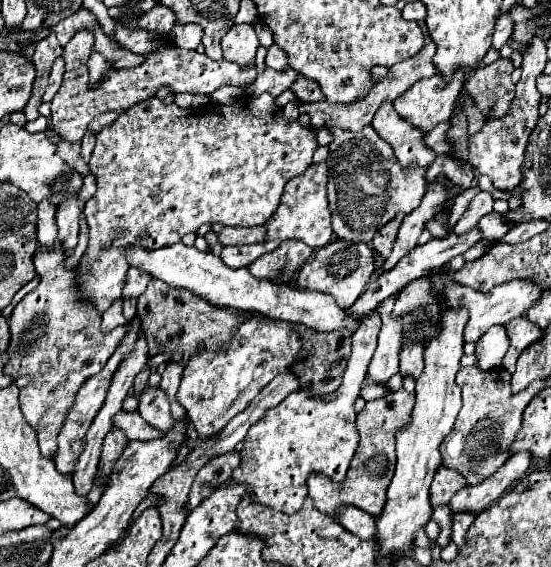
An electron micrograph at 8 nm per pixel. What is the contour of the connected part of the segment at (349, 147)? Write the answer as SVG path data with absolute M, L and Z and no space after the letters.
M364 127L358 133L344 131L344 129L330 129L334 135L330 149L330 157L326 159L330 177L328 177L328 199L330 199L330 209L332 209L332 227L334 235L344 241L354 241L354 243L370 243L374 233L386 225L390 219L394 219L396 213L410 213L420 205L420 199L426 193L428 181L426 181L426 167L420 165L408 165L408 169L402 169L396 161L396 155L392 147L380 139L372 127Z

